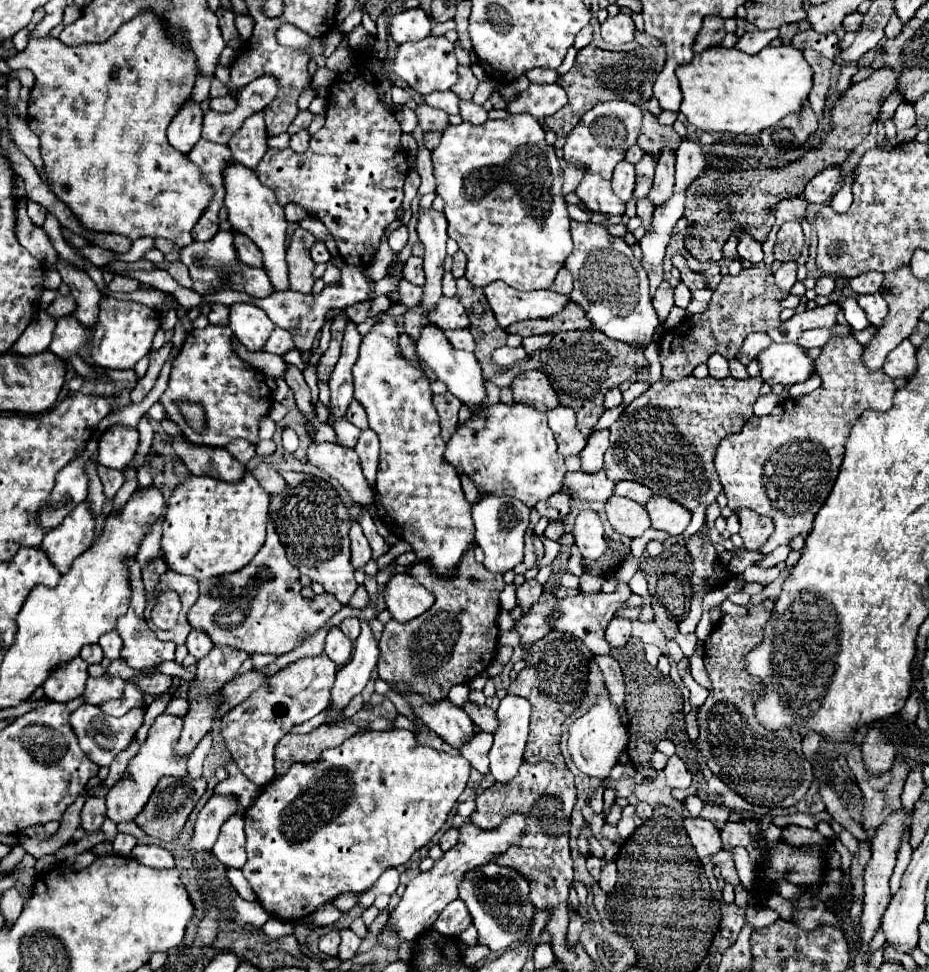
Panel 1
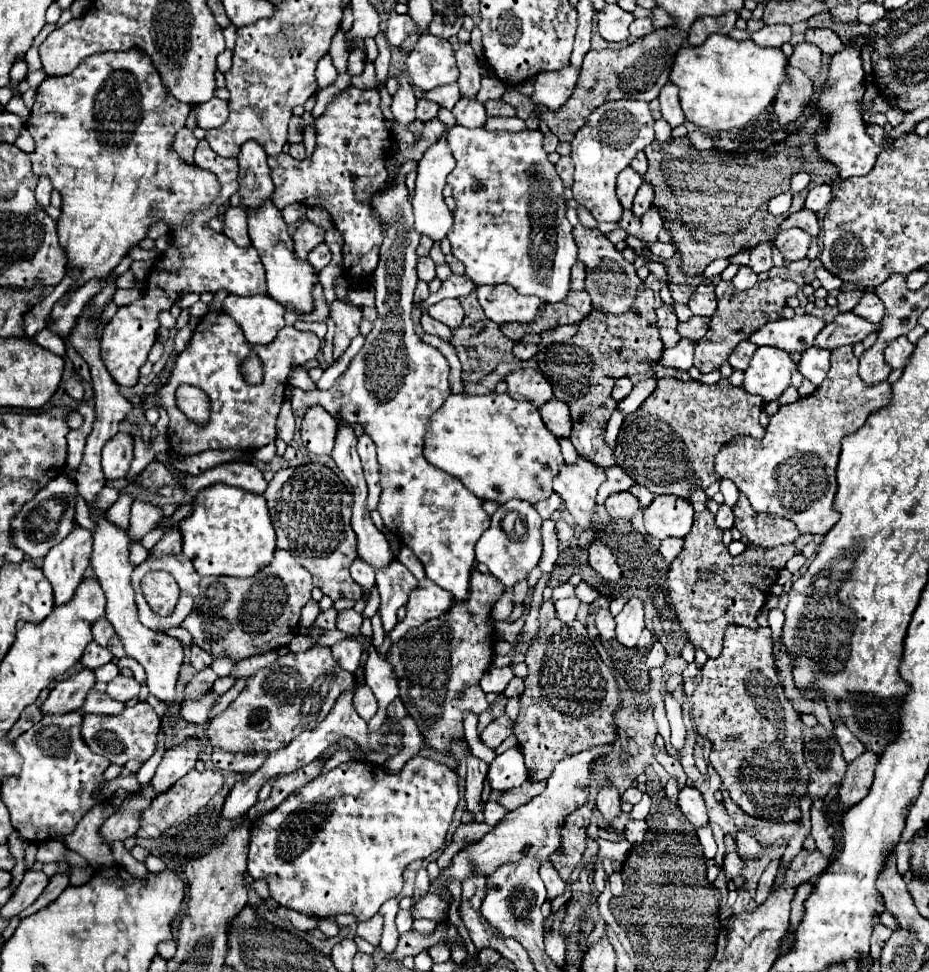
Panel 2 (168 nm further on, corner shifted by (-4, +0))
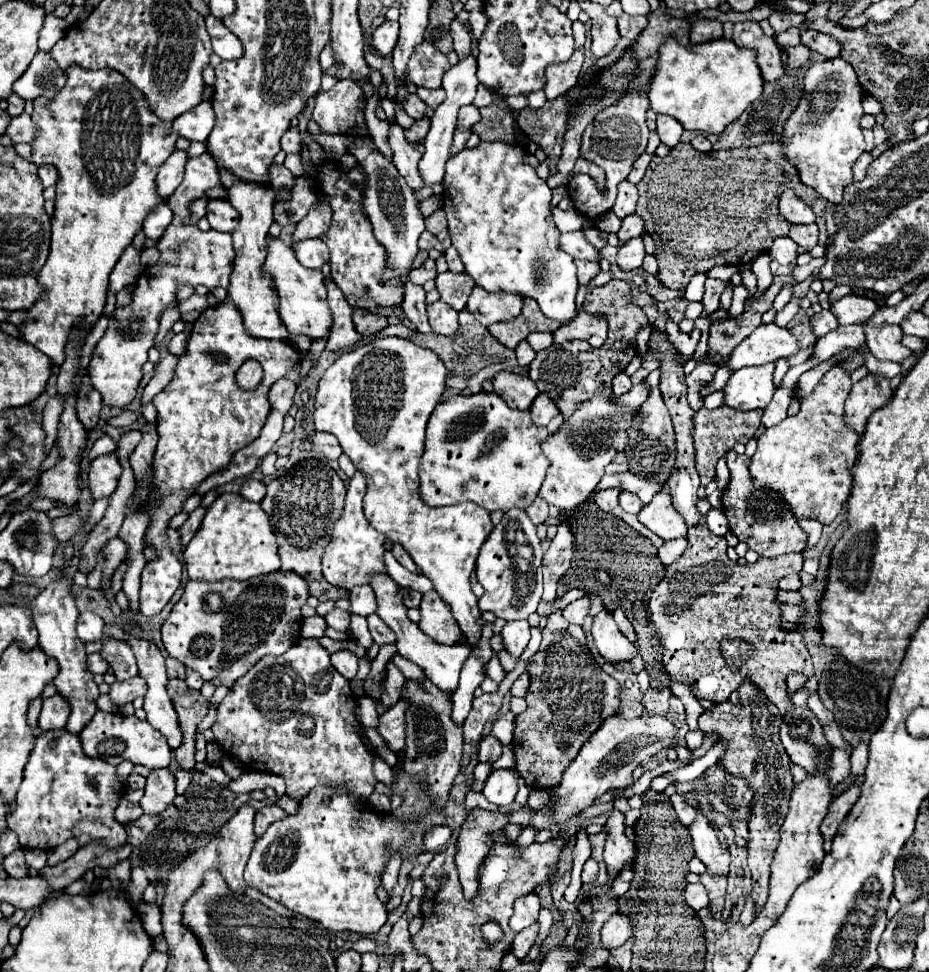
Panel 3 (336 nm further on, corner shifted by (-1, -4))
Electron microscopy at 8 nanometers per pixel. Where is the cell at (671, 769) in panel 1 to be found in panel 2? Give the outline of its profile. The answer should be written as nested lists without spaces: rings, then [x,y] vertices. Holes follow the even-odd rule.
[[[684,787],[680,791],[680,797],[678,797],[678,805],[682,809],[682,813],[686,815],[686,819],[696,827],[706,827],[708,825],[708,813],[706,813],[706,805],[704,805],[704,799],[702,799],[702,793],[698,789],[692,789],[692,787]]]

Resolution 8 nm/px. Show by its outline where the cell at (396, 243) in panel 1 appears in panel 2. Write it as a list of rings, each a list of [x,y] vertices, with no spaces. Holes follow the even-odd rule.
[[[412,161],[404,163],[388,187],[376,193],[372,201],[374,211],[384,225],[380,263],[374,271],[372,283],[378,311],[372,333],[366,335],[366,343],[360,353],[328,391],[294,389],[290,403],[293,412],[300,407],[320,405],[344,425],[362,425],[364,433],[378,447],[382,487],[378,513],[382,515],[386,529],[416,553],[428,579],[450,591],[454,601],[464,601],[468,597],[470,575],[476,565],[474,545],[488,529],[490,515],[482,509],[482,501],[472,491],[464,489],[456,477],[434,469],[422,455],[428,417],[444,405],[452,391],[446,357],[414,333],[410,319],[414,305],[412,295],[418,283],[416,247],[420,241],[420,233],[412,229],[414,217],[406,187],[406,173],[412,167]]]

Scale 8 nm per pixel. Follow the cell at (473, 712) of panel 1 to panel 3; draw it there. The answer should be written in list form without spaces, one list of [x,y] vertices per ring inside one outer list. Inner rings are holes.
[[[491,733],[485,735],[481,739],[481,745],[479,745],[479,761],[489,761],[489,763],[495,763],[501,755],[501,743],[497,737],[493,737]]]

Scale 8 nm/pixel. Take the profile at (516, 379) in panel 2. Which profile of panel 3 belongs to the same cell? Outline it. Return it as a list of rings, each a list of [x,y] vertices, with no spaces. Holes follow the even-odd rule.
[[[499,371],[493,377],[493,391],[511,407],[511,409],[529,409],[535,397],[539,395],[535,383],[517,373]]]

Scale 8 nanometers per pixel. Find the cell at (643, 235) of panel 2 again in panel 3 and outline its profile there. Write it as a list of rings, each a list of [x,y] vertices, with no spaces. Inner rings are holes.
[[[633,237],[629,241],[625,241],[619,247],[619,257],[617,257],[617,265],[625,271],[641,267],[643,257],[645,257],[645,245],[643,245],[643,237]]]

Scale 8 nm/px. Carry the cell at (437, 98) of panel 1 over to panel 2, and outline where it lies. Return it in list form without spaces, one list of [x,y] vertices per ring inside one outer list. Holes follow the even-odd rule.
[[[450,83],[450,85],[440,85],[436,89],[430,89],[424,93],[426,99],[438,103],[440,107],[446,107],[446,109],[452,109],[456,105],[456,101],[460,99],[460,89],[458,89],[458,83]]]

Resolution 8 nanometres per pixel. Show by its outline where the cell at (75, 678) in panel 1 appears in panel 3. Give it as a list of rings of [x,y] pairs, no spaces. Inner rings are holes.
[[[57,693],[57,695],[43,701],[43,709],[41,709],[41,715],[39,715],[39,727],[43,731],[65,727],[69,713],[71,713],[71,709],[69,709],[67,699]]]

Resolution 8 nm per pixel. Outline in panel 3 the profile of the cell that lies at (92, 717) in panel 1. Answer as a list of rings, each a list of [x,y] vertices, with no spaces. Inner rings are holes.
[[[97,711],[95,717],[79,733],[79,737],[83,741],[83,751],[89,757],[105,759],[111,765],[119,765],[121,761],[131,761],[133,765],[143,765],[147,769],[161,769],[161,767],[169,767],[171,761],[171,749],[165,737],[161,737],[157,729],[153,729],[147,721],[135,715],[125,717],[121,713]]]

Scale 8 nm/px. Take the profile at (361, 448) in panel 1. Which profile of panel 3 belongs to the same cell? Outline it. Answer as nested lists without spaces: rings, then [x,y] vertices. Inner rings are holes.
[[[357,469],[355,475],[349,481],[343,515],[333,527],[333,543],[327,545],[325,555],[323,555],[323,575],[325,575],[325,579],[331,585],[343,587],[343,589],[351,589],[355,585],[367,585],[371,573],[385,571],[385,565],[383,565],[385,537],[369,525],[369,521],[363,513],[363,497],[365,497],[365,489],[367,489],[365,483],[367,483],[365,473]]]

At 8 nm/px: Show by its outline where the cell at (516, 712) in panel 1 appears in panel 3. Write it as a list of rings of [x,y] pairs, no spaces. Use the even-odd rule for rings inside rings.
[[[493,769],[485,781],[483,795],[499,807],[511,805],[517,795],[517,775],[513,769]]]

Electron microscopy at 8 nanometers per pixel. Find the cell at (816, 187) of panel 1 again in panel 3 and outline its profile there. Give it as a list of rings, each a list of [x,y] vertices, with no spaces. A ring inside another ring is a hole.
[[[785,191],[781,195],[781,213],[791,223],[815,223],[813,209],[807,203],[803,203],[801,199],[797,199],[793,195],[793,191]]]

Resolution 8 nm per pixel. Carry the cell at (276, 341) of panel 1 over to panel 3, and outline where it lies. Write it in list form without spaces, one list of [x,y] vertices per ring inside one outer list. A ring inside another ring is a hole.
[[[229,301],[207,307],[193,323],[187,351],[179,357],[173,381],[153,399],[157,409],[159,443],[153,457],[155,493],[145,505],[155,505],[157,509],[151,515],[145,541],[157,549],[159,557],[147,563],[141,573],[139,609],[143,615],[153,617],[161,613],[181,585],[183,563],[165,545],[167,521],[181,511],[183,501],[193,495],[195,487],[207,475],[221,471],[235,451],[259,437],[271,411],[271,385],[283,379],[295,365],[299,365],[299,361],[299,351],[287,341],[249,337],[241,325],[241,315],[233,309],[233,305],[229,305]],[[215,355],[225,355],[225,361],[217,361]],[[245,359],[257,359],[263,365],[265,375],[255,391],[243,391],[235,383],[235,371]]]

